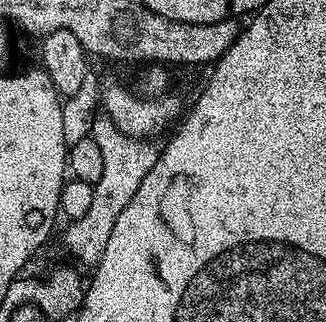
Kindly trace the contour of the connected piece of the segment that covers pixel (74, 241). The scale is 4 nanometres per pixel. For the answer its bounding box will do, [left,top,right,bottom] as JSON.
[64,115,158,267]

